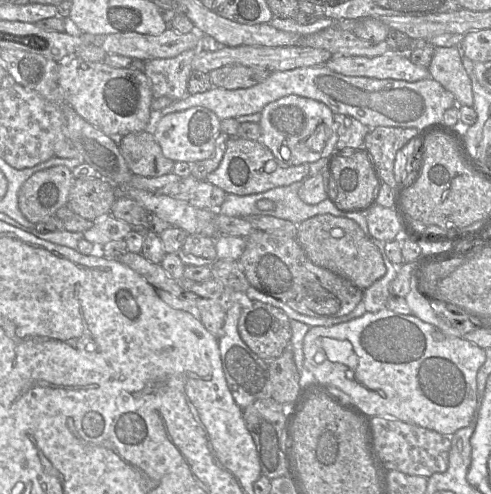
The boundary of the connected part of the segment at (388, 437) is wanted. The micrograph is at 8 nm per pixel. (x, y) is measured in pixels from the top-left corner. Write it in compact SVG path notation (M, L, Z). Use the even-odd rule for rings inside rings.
M379 416L371 417L370 423L374 447L389 472L400 471L408 475L429 478L434 473L442 473L447 470L451 436L445 436L400 420L387 420Z

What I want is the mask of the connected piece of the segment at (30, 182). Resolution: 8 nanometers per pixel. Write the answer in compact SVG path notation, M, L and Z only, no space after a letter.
M53 166L31 175L18 192L18 206L25 218L41 223L66 206L76 179L65 166Z

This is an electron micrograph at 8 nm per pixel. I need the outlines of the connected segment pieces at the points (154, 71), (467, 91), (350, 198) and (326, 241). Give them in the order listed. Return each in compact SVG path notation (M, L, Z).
M187 50L174 58L145 61L144 72L151 82L155 98L165 96L178 101L188 95L188 80L193 71L192 61L198 50Z
M435 47L428 71L431 78L454 95L458 106L473 107L472 83L462 64L459 47Z
M361 153L336 158L332 174L337 190L334 204L341 211L369 205L379 187L371 160Z
M331 214L316 215L297 226L296 240L314 265L347 279L362 291L368 289L386 273L379 249L351 219Z

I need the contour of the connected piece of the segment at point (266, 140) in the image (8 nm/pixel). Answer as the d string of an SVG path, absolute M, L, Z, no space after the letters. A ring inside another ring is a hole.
M288 95L267 104L260 114L260 142L284 165L310 164L337 152L337 123L332 110L322 102Z

